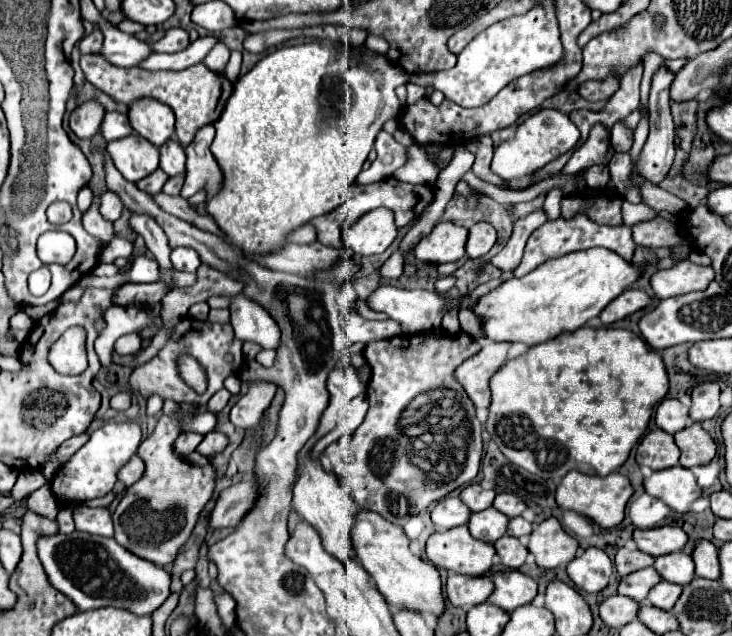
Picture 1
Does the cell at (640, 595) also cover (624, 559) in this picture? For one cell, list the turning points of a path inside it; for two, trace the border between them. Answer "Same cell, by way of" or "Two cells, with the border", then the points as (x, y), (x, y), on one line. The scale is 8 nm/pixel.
Two cells, with the border (619, 578), (628, 576), (629, 574), (632, 574), (636, 571), (641, 571), (643, 568), (652, 567)

